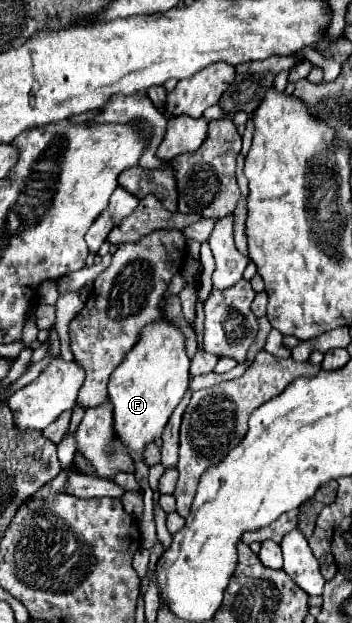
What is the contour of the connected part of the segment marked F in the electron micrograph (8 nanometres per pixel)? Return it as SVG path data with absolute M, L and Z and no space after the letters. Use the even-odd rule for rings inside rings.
M160 319L142 331L140 341L110 377L108 397L114 407L114 431L118 441L122 441L122 445L126 445L126 449L130 451L136 481L142 489L148 487L148 465L144 463L146 445L162 437L170 415L174 413L184 391L188 389L188 369L190 359L184 351L184 335L166 319Z

